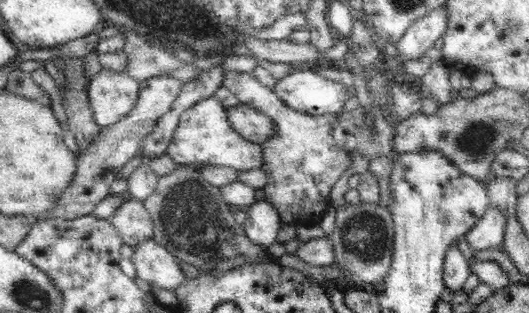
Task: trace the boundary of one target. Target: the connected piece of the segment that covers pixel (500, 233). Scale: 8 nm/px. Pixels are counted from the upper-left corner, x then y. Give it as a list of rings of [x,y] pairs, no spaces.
[[[488,206],[482,218],[464,235],[465,241],[474,250],[500,246],[503,244],[506,215],[495,206]]]

